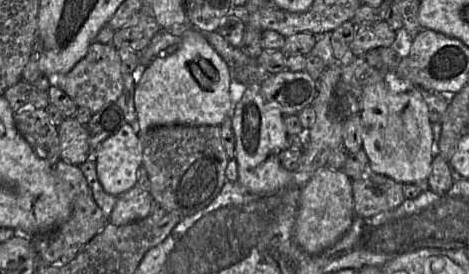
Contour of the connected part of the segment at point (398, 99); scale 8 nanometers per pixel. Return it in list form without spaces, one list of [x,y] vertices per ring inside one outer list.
[[[385,81],[365,87],[359,111],[362,122],[362,149],[368,164],[378,174],[402,183],[424,185],[432,170],[433,132],[428,108],[418,90],[391,92]]]

